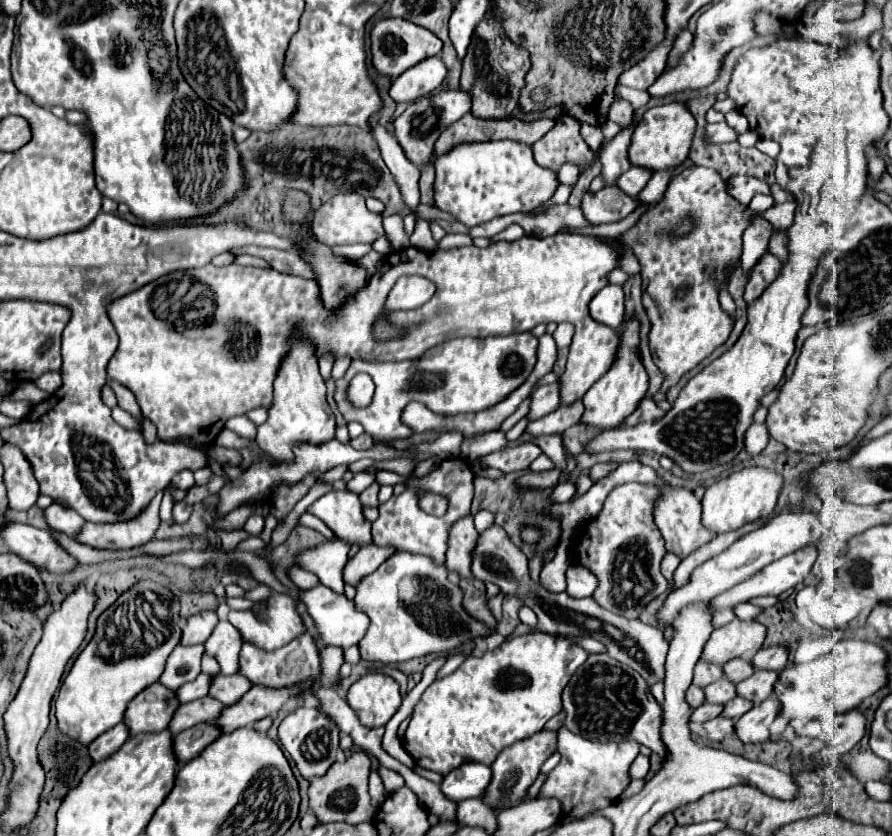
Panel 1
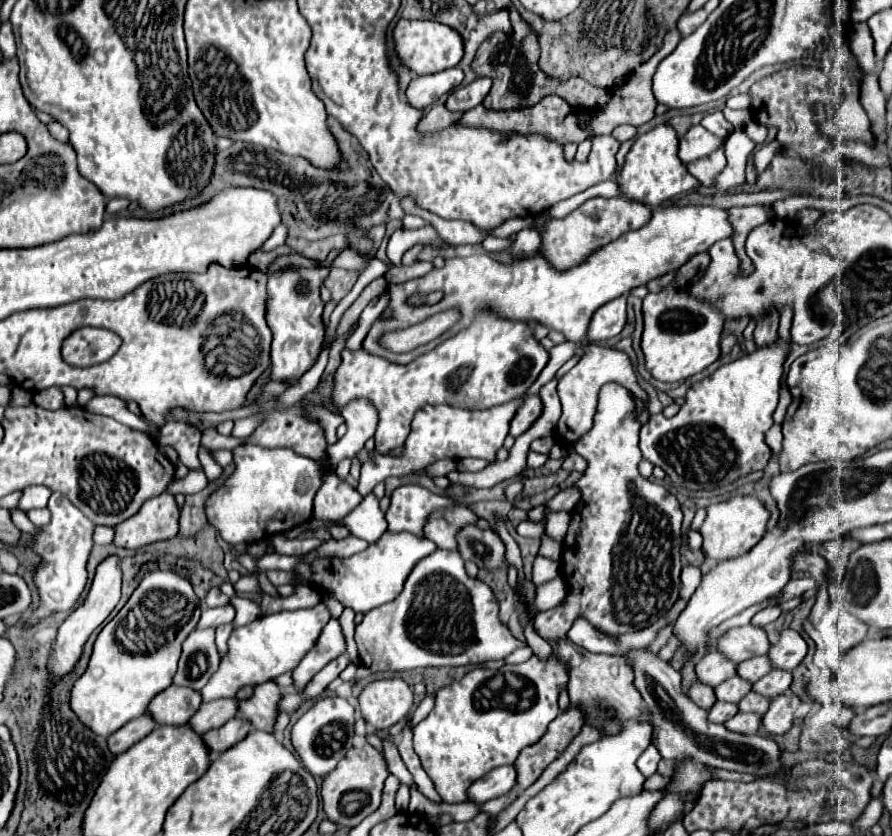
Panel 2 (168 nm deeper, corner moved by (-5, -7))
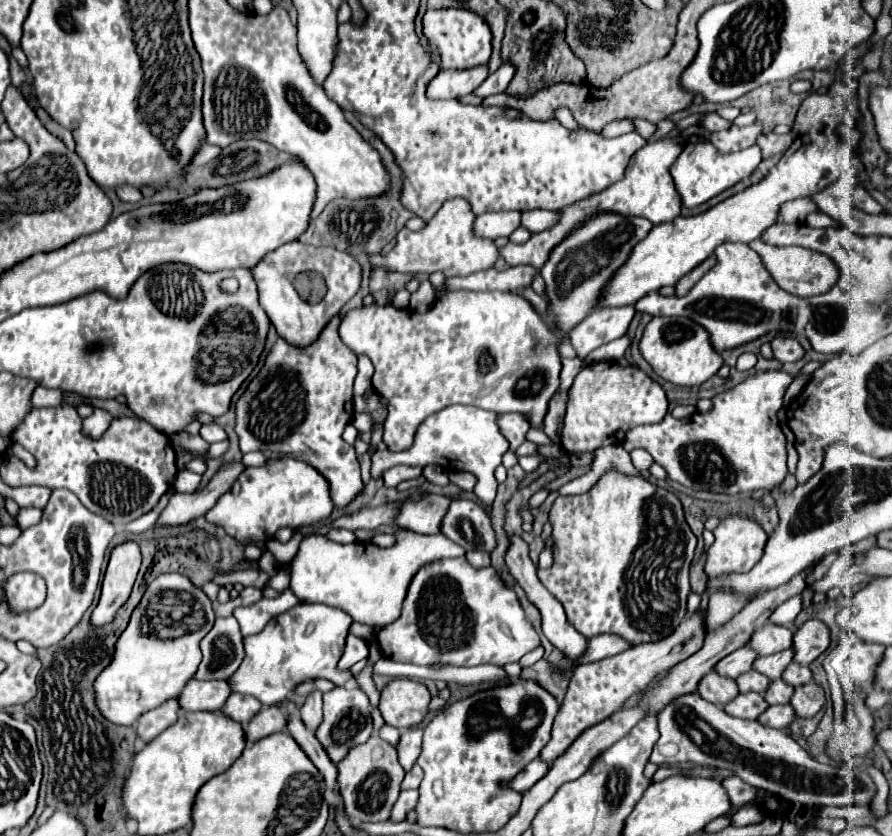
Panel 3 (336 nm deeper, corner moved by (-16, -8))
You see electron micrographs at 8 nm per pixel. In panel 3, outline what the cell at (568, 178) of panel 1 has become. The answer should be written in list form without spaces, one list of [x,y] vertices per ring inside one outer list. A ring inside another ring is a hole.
[[[560,106],[560,108],[554,112],[554,118],[556,118],[558,122],[562,122],[568,130],[576,130],[574,126],[578,126],[578,122],[572,118],[572,112],[570,112],[566,106]]]

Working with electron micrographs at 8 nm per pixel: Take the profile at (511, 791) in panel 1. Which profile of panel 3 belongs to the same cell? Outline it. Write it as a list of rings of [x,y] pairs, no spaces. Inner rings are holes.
[[[700,610],[700,612],[694,612],[692,616],[688,616],[664,640],[658,640],[658,642],[652,642],[652,644],[638,644],[638,646],[632,646],[632,648],[628,648],[628,650],[624,650],[616,656],[608,656],[600,662],[576,666],[574,676],[572,676],[570,686],[568,686],[568,692],[566,692],[566,698],[564,698],[564,702],[562,702],[558,714],[556,714],[554,726],[552,726],[552,740],[540,752],[540,758],[546,760],[548,764],[552,764],[558,756],[564,754],[564,750],[586,728],[590,728],[590,726],[606,720],[614,712],[618,712],[632,694],[644,692],[654,676],[670,670],[678,662],[682,662],[688,656],[692,656],[694,652],[698,652],[704,644],[704,638],[706,638],[704,610]]]

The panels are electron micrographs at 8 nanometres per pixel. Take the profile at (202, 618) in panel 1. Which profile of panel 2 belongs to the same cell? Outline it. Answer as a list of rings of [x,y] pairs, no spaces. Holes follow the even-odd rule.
[[[231,605],[225,607],[215,607],[215,609],[207,609],[201,613],[201,619],[197,623],[197,627],[221,627],[225,623],[231,623],[235,617],[235,609]]]

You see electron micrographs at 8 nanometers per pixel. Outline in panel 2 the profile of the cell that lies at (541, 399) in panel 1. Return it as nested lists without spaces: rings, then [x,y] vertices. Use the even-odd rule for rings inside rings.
[[[531,395],[531,397],[525,397],[523,405],[519,407],[519,411],[515,413],[513,421],[511,421],[511,435],[513,437],[519,437],[521,433],[525,433],[543,413],[543,403],[539,399],[539,395]]]

